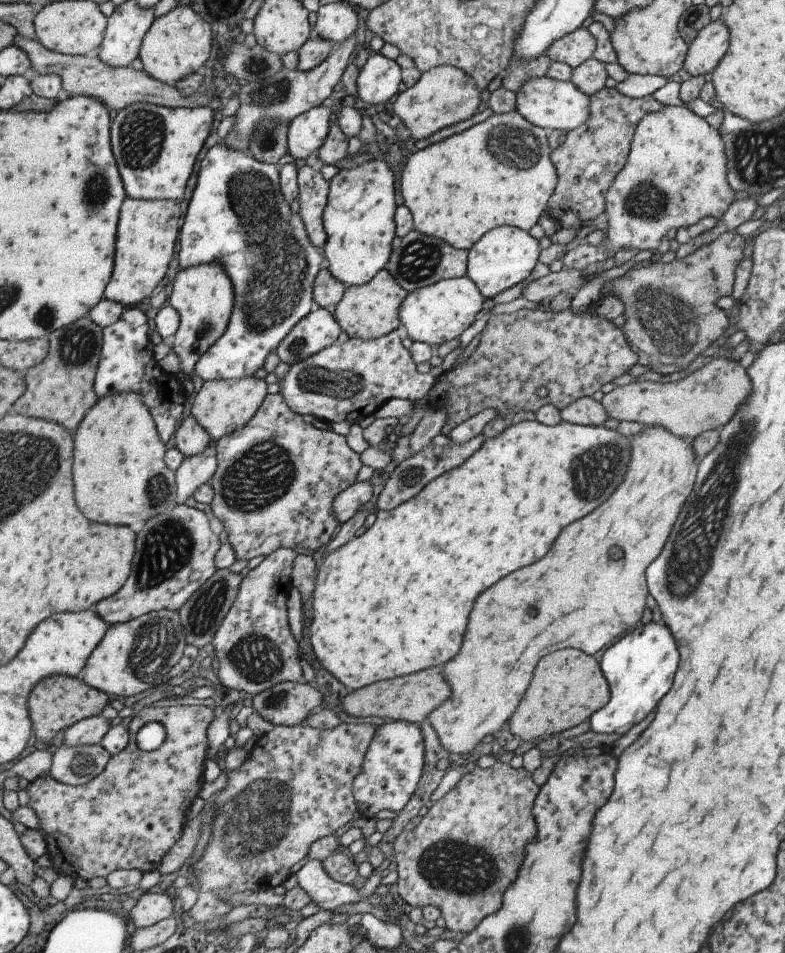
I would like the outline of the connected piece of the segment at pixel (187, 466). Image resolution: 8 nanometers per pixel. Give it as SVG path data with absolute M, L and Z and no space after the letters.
M211 440L201 452L182 458L174 470L174 502L184 504L185 498L203 483L207 483L216 469L216 443Z

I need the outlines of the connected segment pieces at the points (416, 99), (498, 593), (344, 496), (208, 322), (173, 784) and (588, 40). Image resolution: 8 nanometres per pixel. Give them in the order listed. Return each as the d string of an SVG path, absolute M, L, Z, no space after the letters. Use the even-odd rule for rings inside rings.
M437 65L423 71L409 88L399 92L388 104L394 121L404 124L408 140L427 138L445 126L465 120L475 114L479 106L479 93L474 80L460 68L451 65Z
M645 426L643 432L634 435L633 442L630 442L631 460L623 484L589 516L563 528L543 560L507 574L475 598L461 648L457 656L441 668L441 676L449 684L451 694L439 704L439 708L435 708L435 712L426 716L447 754L465 754L481 738L499 730L525 692L531 672L541 656L567 646L593 656L623 636L625 626L625 632L631 632L639 623L647 594L643 576L645 568L663 548L663 540L667 538L695 480L697 461L690 442L673 436L662 427Z
M362 481L350 484L331 501L332 516L339 525L347 522L357 508L361 508L372 495L372 482Z
M215 261L210 263L197 263L196 265L178 268L174 279L169 283L167 290L169 297L169 306L178 314L178 327L175 334L171 337L170 345L173 352L180 360L179 373L184 374L183 380L190 380L194 374L195 361L225 332L228 325L228 320L231 314L231 309L234 306L234 288L231 280L222 267L221 263Z
M204 705L141 708L131 716L128 724L128 744L121 752L110 755L105 768L81 786L61 784L49 774L35 778L26 786L28 803L39 822L39 831L53 870L73 879L89 880L95 876L107 876L119 869L137 868L139 872L155 870L163 855L181 835L183 814L197 797L202 780L201 772L205 762L207 726L217 709ZM156 722L163 727L164 739L155 750L145 752L136 745L137 731L147 723Z
M582 25L558 39L559 48L551 48L550 61L564 62L574 69L592 58L595 39Z

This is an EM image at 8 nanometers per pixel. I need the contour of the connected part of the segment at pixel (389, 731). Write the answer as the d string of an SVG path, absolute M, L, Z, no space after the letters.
M396 720L386 721L375 728L360 774L352 782L356 810L367 819L379 810L399 812L413 794L424 763L424 744L419 724Z

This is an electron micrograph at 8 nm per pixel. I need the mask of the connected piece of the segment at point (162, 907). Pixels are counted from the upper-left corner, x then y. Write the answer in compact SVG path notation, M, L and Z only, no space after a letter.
M143 893L128 911L128 920L131 920L133 926L137 928L151 926L171 914L173 910L171 901L172 899L165 894Z

